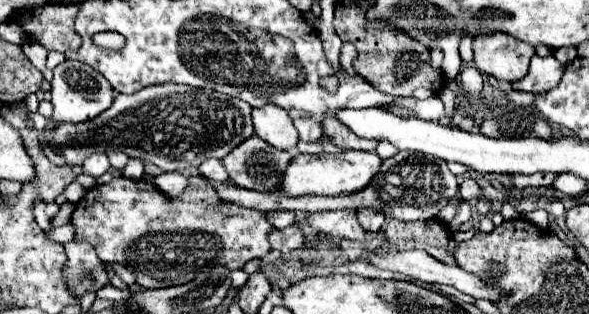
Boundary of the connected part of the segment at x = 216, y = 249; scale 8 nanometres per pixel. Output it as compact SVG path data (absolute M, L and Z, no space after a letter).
M201 175L191 177L189 187L177 199L163 195L155 185L143 179L111 179L109 183L95 185L85 193L81 203L75 205L71 223L77 229L75 239L91 243L101 261L129 265L129 269L137 275L137 283L145 289L161 289L189 283L199 271L211 269L213 263L225 265L229 269L241 269L247 261L255 257L265 257L271 251L269 233L273 229L263 211L223 201L213 189L213 183Z

